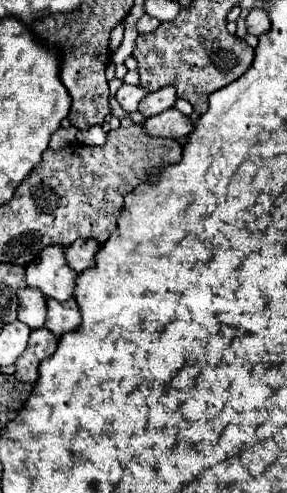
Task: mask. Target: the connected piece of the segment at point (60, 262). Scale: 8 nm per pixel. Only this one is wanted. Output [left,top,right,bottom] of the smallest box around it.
[27,246,77,302]

